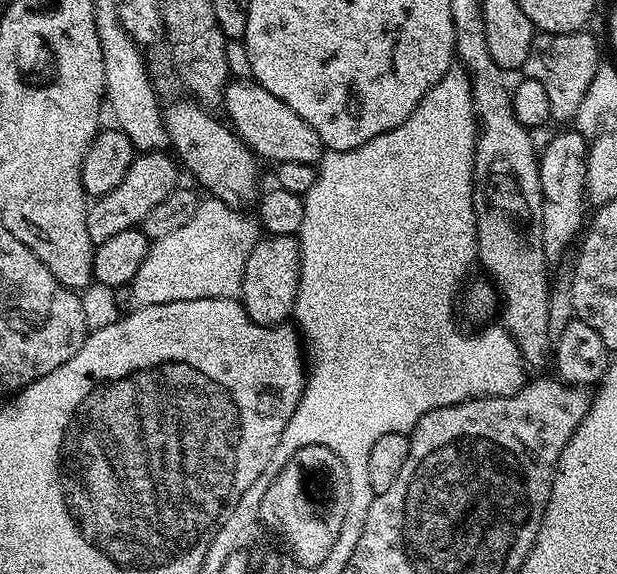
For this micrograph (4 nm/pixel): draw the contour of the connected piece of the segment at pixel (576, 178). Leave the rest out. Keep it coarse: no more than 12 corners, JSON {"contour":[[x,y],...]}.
{"contour":[[555,133],[539,153],[542,242],[552,262],[586,224],[590,144]]}

